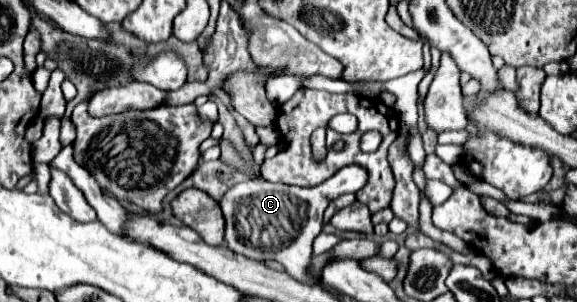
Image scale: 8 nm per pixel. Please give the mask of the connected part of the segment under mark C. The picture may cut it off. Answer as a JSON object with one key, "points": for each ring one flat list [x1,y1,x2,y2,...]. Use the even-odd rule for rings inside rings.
{"points":[[344,166,328,178,326,182,314,186,314,188,298,188,298,186,286,186,286,184,272,184,266,180,246,180,240,182,238,186,230,188,224,200,220,200,224,218,226,218,226,246,238,254,244,254,248,258,272,258,284,264,286,272,294,276,300,282,310,282,318,284,320,280,312,278,308,268,310,268,310,258,312,258,312,240,320,234,322,230,322,214,326,206,332,202,330,196,342,196,350,192,358,192,366,184,366,170,360,170,358,166]]}

